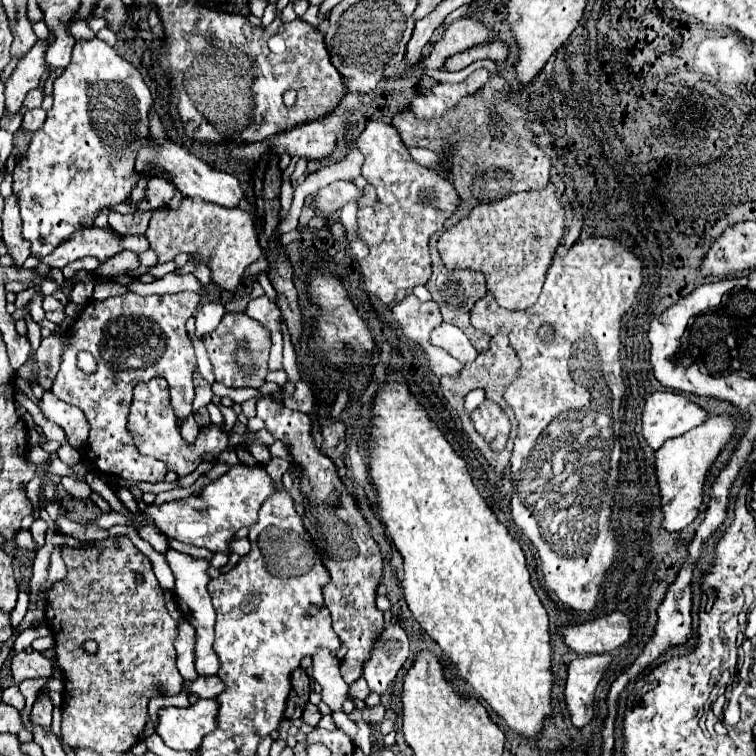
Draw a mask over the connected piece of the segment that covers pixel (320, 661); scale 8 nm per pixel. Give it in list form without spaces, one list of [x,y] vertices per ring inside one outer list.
[[[318,650],[312,660],[312,676],[322,686],[322,702],[332,708],[336,726],[354,740],[354,736],[358,734],[358,726],[348,718],[348,714],[342,712],[342,704],[348,698],[350,686],[344,682],[344,678],[340,678],[340,660],[330,650]]]

